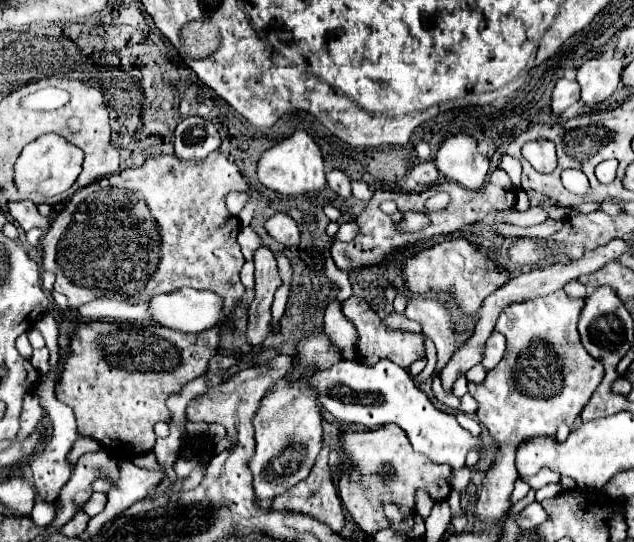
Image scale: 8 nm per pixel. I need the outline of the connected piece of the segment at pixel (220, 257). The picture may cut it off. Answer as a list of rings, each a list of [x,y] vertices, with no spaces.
[[[213,152],[203,164],[181,162],[175,156],[149,158],[139,168],[105,176],[71,196],[41,238],[43,268],[55,274],[55,290],[69,298],[71,308],[97,298],[97,290],[107,298],[119,296],[129,302],[149,302],[157,294],[189,286],[219,292],[229,310],[245,294],[239,282],[239,270],[245,258],[237,244],[241,222],[227,210],[225,196],[247,190],[249,184],[239,168],[221,152]]]

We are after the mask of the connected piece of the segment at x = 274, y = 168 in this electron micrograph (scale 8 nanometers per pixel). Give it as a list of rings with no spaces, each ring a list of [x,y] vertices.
[[[297,130],[293,136],[285,138],[281,144],[267,150],[259,160],[257,174],[259,174],[259,182],[265,188],[269,188],[277,194],[283,194],[287,198],[321,192],[327,186],[325,170],[323,170],[323,154],[305,130]]]

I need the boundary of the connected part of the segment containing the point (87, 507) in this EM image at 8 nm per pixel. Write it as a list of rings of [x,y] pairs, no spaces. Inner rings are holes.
[[[93,492],[93,496],[83,504],[83,512],[89,516],[95,516],[99,512],[103,512],[107,503],[107,496],[103,492]]]

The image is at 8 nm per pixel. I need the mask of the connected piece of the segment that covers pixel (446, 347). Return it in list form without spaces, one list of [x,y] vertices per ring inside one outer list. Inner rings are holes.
[[[409,300],[405,308],[409,320],[417,320],[423,334],[435,342],[437,348],[437,372],[457,350],[457,332],[451,328],[449,312],[437,300]]]

